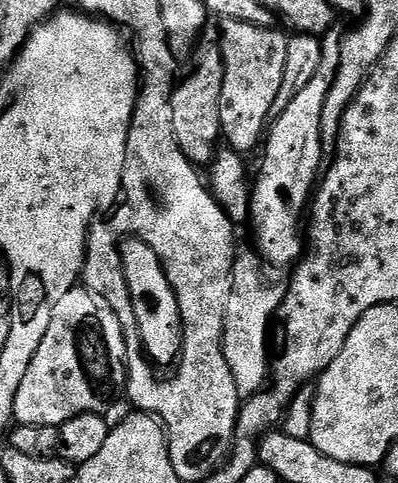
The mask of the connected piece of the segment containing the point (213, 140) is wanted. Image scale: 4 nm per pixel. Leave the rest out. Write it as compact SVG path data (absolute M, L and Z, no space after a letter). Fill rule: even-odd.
M201 47L195 53L196 69L188 77L177 83L172 94L174 106L174 138L178 138L178 146L182 154L197 166L211 165L216 159L218 145L221 143L220 103L222 102L222 82L224 81L224 63L219 47Z

